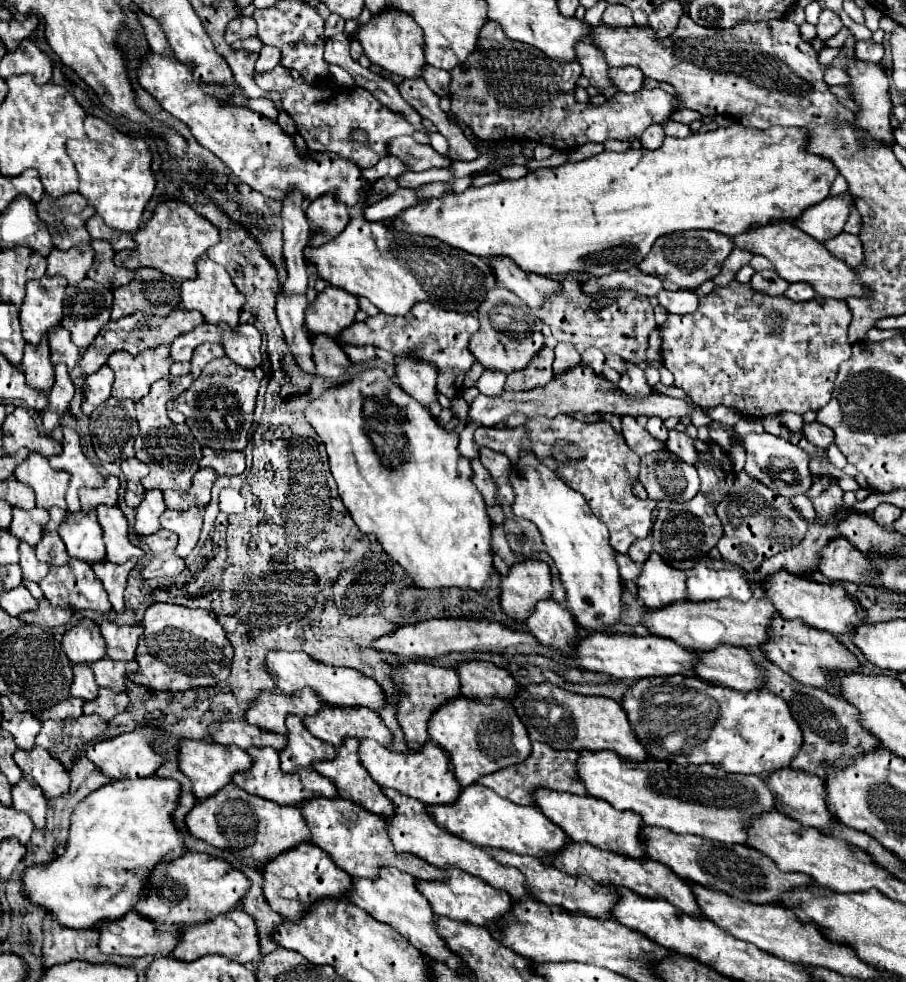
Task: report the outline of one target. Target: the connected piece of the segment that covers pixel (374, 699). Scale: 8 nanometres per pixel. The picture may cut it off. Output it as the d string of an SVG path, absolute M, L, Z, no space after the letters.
M271 651L267 653L267 671L273 675L277 687L285 695L295 695L297 691L311 687L319 699L329 707L367 707L379 711L387 705L387 697L377 681L369 679L367 675L347 669L347 667L331 667L319 661L313 661L307 653L287 653L287 651Z

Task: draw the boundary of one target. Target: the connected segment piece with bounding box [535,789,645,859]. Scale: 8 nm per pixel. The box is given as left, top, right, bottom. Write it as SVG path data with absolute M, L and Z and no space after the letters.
M537 789L535 793L537 807L549 817L555 825L559 825L571 841L589 843L593 847L601 847L631 859L645 859L645 841L641 841L641 817L633 811L617 811L603 799L595 797L579 797L571 793L557 793L547 789Z

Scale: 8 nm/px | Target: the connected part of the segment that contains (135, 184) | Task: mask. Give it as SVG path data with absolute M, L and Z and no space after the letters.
M97 117L85 119L85 133L87 137L83 141L67 141L67 155L79 173L79 193L91 207L95 207L97 215L103 217L107 227L125 233L137 231L141 213L155 189L155 179L151 173L151 151L143 141L115 131L113 125Z

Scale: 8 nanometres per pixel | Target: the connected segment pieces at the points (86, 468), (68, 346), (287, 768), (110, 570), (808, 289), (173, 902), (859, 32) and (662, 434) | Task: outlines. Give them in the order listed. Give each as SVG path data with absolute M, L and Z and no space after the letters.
M69 427L63 429L63 435L63 453L49 459L49 463L53 469L63 469L71 473L71 483L67 489L67 509L71 513L79 513L79 489L97 489L101 487L101 483L105 483L105 477L83 455L79 447L79 435Z
M55 327L49 333L49 347L51 347L51 363L65 363L69 371L73 371L79 363L79 349L73 345L69 331L63 327Z
M289 715L287 717L287 747L279 753L281 757L281 769L285 773L293 773L301 767L313 767L313 763L317 761L333 761L337 751L333 745L313 737L303 719L297 715Z
M129 559L125 561L123 565L115 565L115 563L97 563L93 565L93 571L95 575L101 579L107 595L109 595L109 601L113 605L113 609L119 613L123 611L123 591L125 591L125 585L127 585L127 577L129 573L133 571L133 567L137 565L137 559Z
M791 283L785 291L785 297L791 301L811 301L815 297L815 291L809 283Z
M191 851L171 863L157 865L149 881L153 891L145 901L137 903L135 909L157 925L195 925L211 921L213 917L239 907L243 895L251 887L249 879L227 861Z
M849 19L849 23L845 23L845 27L849 27L849 31L853 33L853 37L855 37L857 41L863 41L872 38L872 32L869 31L865 25L859 25L859 23L851 21L851 19Z
M649 417L649 423L647 423L647 431L655 437L655 439L661 439L663 443L667 441L667 427L663 425L663 419L657 419L657 417Z

